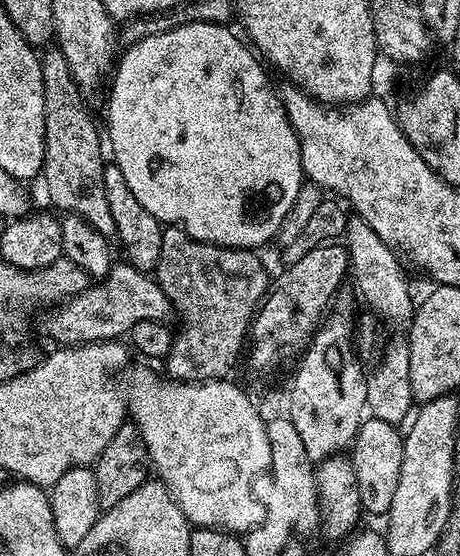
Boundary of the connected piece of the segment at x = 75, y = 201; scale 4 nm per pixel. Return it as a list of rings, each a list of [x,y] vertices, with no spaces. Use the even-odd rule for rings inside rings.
[[[55,45],[46,48],[41,58],[41,70],[43,71],[44,87],[44,167],[41,172],[41,179],[45,181],[45,189],[50,201],[60,212],[81,217],[84,221],[92,224],[93,227],[104,237],[114,238],[116,236],[115,221],[112,218],[106,192],[103,188],[103,171],[105,159],[101,151],[103,139],[99,137],[97,127],[85,105],[86,98],[81,89],[75,83],[71,69],[64,58],[61,49]]]

